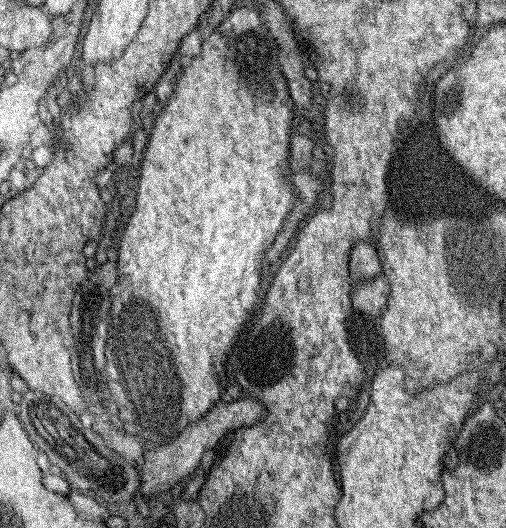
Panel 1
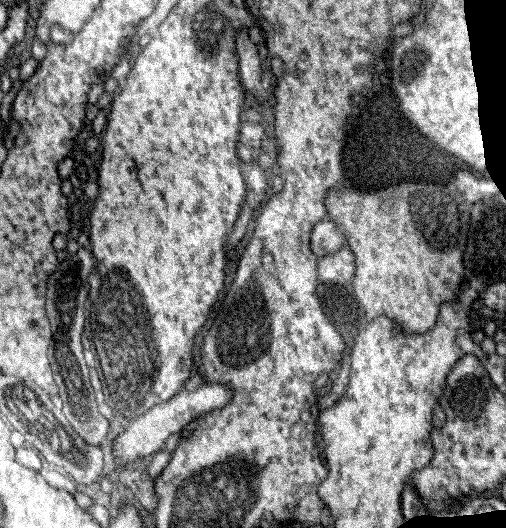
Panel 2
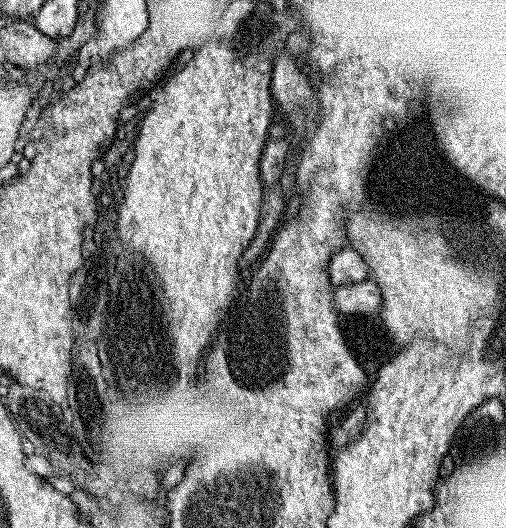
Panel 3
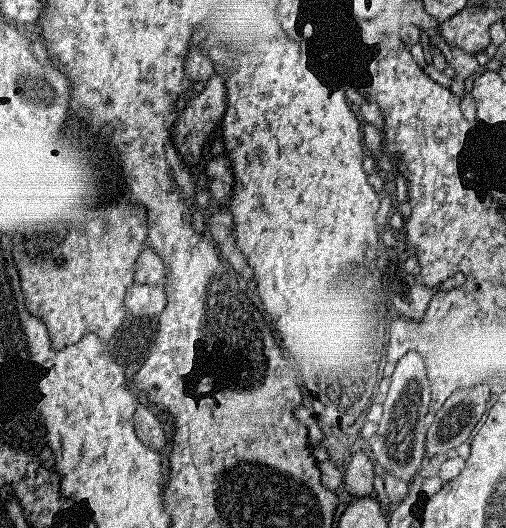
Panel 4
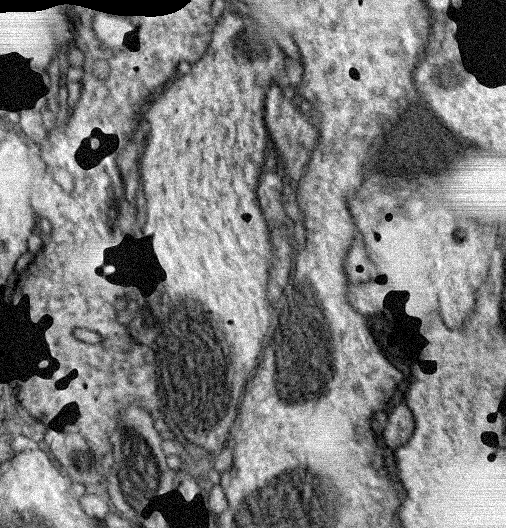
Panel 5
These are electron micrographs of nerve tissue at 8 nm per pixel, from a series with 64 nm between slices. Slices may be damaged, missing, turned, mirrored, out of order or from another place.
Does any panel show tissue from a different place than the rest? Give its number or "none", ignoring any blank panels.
none

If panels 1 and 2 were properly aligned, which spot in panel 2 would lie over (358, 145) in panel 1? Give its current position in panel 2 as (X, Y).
(310, 129)

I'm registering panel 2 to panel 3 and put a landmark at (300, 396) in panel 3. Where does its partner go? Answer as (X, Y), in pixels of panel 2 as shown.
(285, 367)

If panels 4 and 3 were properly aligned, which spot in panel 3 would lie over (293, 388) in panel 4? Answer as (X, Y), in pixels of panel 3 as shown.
(202, 383)

